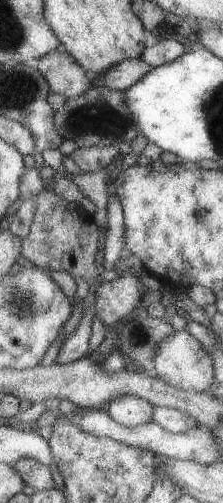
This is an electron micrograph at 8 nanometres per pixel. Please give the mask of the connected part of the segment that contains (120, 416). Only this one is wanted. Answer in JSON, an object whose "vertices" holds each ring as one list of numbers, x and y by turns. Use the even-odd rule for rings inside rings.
{"vertices":[[124,394,111,399,105,405,105,412,120,425,132,427,144,422,152,422,152,406,141,397]]}

